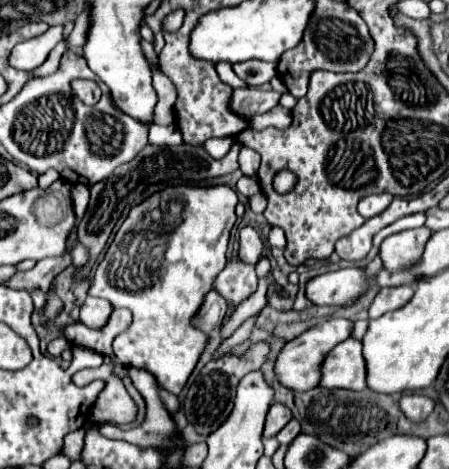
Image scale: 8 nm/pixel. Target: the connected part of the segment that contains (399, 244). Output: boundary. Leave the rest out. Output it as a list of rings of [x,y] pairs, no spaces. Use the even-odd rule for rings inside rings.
[[[422,226],[416,230],[404,230],[388,236],[380,246],[384,270],[388,272],[406,272],[408,268],[412,270],[420,260],[424,244],[428,242],[430,234],[432,232]]]

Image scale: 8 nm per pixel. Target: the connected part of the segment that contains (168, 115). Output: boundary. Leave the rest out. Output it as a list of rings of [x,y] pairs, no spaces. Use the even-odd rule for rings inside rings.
[[[154,72],[152,78],[154,78],[154,90],[160,100],[160,118],[154,118],[154,124],[170,126],[170,124],[174,124],[172,104],[176,102],[176,88],[162,72]]]

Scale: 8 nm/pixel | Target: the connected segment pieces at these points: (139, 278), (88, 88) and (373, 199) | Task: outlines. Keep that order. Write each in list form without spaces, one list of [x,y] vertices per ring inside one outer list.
[[[166,186],[140,204],[132,206],[124,224],[116,232],[104,260],[92,278],[90,296],[106,298],[112,308],[128,308],[134,314],[134,324],[116,336],[116,358],[126,368],[142,368],[154,374],[158,384],[172,394],[180,394],[190,372],[194,370],[208,336],[190,320],[202,304],[204,294],[212,288],[212,276],[226,264],[226,248],[230,230],[236,222],[234,208],[238,194],[230,186]]]
[[[74,80],[72,88],[76,90],[76,96],[88,106],[94,106],[100,100],[100,88],[92,80]]]
[[[382,192],[382,194],[370,194],[370,196],[366,196],[366,198],[362,198],[358,202],[358,212],[364,218],[372,218],[372,216],[380,214],[382,210],[386,210],[388,204],[392,202],[392,198],[394,196],[386,194],[386,192]]]

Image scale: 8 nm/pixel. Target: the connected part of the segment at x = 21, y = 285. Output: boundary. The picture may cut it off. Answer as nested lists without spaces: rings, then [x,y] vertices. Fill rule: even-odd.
[[[70,234],[68,238],[68,248],[66,254],[62,258],[44,258],[44,262],[38,262],[32,270],[28,272],[16,272],[10,280],[4,282],[4,286],[14,288],[14,290],[40,290],[40,292],[48,293],[50,284],[54,280],[54,276],[60,272],[60,268],[68,268],[70,266],[70,248],[76,242],[76,234]],[[44,264],[44,266],[42,266]]]

